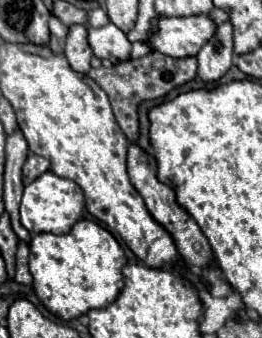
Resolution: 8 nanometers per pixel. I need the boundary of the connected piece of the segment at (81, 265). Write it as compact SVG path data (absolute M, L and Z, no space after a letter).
M79 219L65 235L39 233L31 239L29 269L39 301L63 321L77 319L91 309L111 305L123 289L121 269L127 263L117 239L91 219Z

